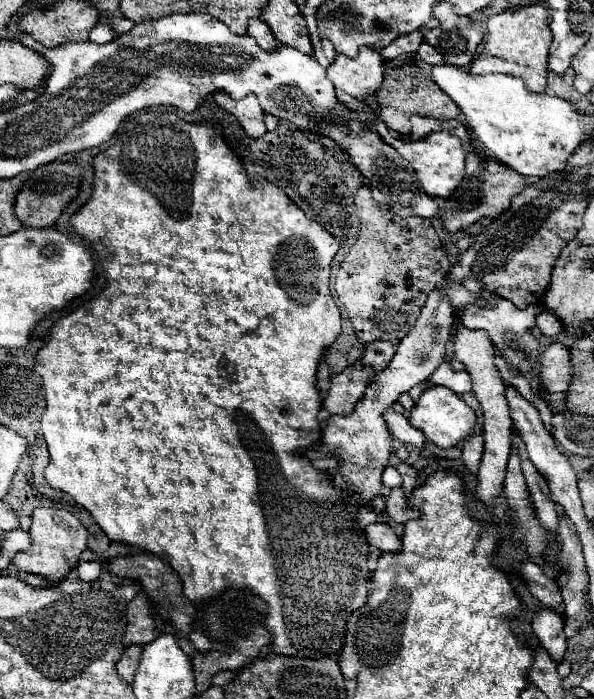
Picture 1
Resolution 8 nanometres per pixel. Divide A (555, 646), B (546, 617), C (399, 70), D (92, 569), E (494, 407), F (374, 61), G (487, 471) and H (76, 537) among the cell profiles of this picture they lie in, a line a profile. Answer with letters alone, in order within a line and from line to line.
A B
C
D
E G
F
H

